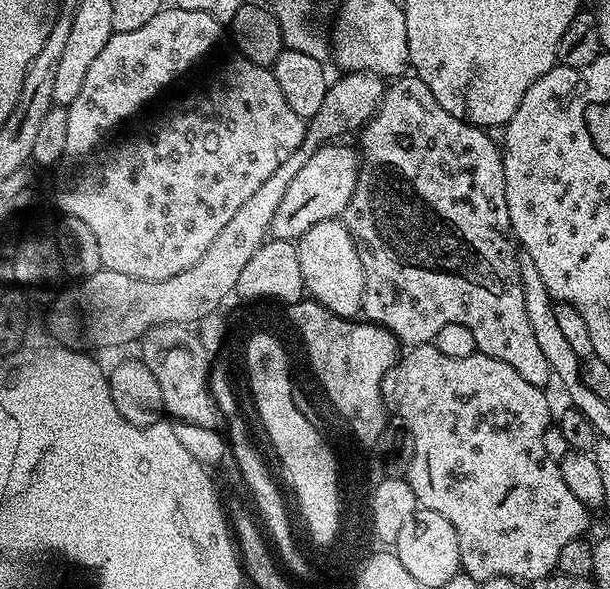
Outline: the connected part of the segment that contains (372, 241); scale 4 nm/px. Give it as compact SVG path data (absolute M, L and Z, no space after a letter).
M400 76L396 82L387 87L384 99L376 110L376 115L364 123L364 129L359 131L359 149L362 151L358 184L354 188L354 196L350 196L350 204L344 209L343 217L346 219L348 230L352 239L360 249L360 259L364 269L364 308L363 317L367 321L384 326L396 337L396 341L405 347L423 346L431 343L432 338L442 328L442 324L466 324L470 332L474 332L476 349L481 354L505 361L530 384L541 388L547 387L549 378L553 377L550 364L538 348L538 339L530 328L530 320L526 320L526 300L522 300L522 280L520 279L520 260L518 246L514 241L510 212L506 208L506 176L504 175L504 155L501 147L491 138L487 129L472 126L463 122L458 116L450 116L438 100L434 100L434 92L426 88L426 84L415 76Z

